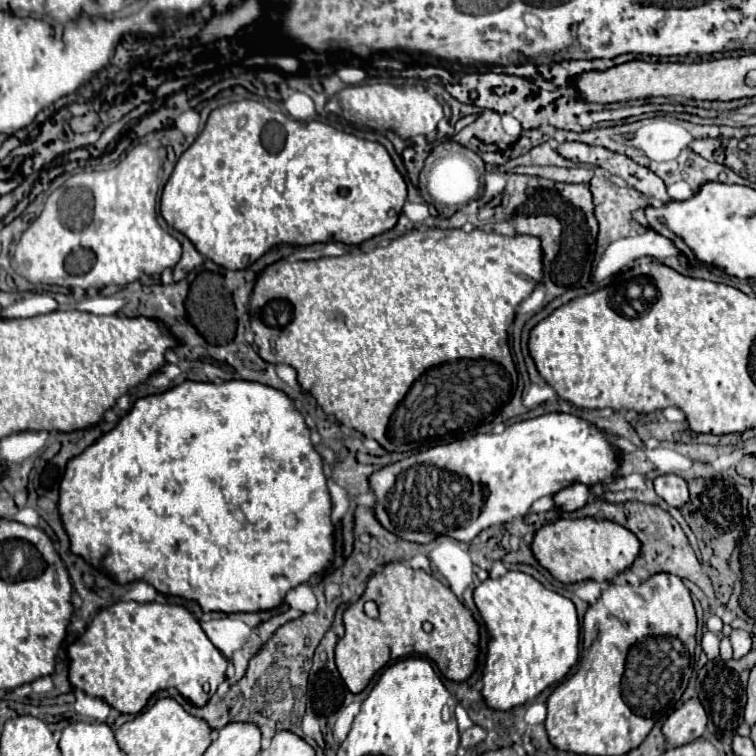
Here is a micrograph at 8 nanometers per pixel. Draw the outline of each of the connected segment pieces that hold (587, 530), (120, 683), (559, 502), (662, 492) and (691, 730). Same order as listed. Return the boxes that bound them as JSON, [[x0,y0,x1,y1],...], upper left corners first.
[[531,517,641,583],[69,601,229,715],[553,483,591,511],[653,475,689,509],[661,697,707,747]]

